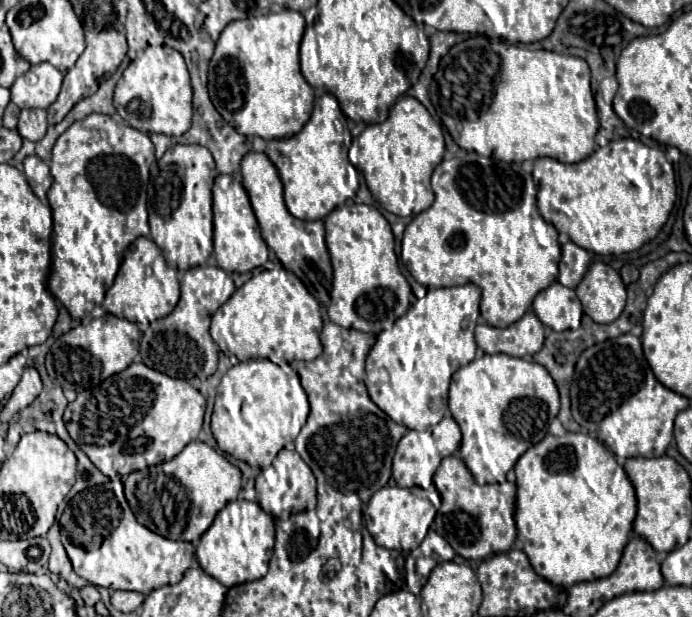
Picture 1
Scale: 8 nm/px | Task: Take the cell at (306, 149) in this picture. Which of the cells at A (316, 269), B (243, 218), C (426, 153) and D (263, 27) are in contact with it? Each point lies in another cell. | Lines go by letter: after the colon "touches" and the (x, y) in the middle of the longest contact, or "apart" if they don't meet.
A: touches (283, 195)
B: apart
C: touches (351, 162)
D: touches (301, 127)

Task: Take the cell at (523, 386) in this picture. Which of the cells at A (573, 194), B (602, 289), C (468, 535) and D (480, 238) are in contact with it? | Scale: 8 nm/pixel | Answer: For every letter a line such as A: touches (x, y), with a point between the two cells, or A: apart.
A: apart
B: apart
C: touches (469, 470)
D: apart

